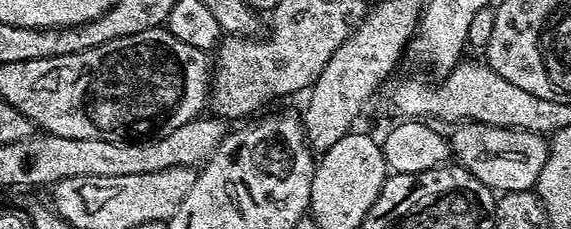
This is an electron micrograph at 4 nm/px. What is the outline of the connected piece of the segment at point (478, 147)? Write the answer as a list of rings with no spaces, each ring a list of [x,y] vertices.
[[[481,122],[459,123],[455,130],[450,138],[450,148],[457,163],[494,192],[522,192],[535,187],[548,159],[549,139],[545,135]]]

